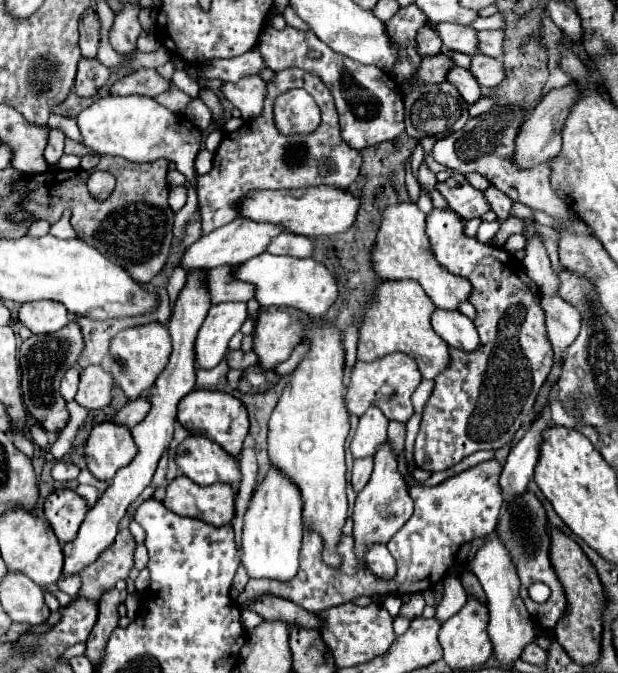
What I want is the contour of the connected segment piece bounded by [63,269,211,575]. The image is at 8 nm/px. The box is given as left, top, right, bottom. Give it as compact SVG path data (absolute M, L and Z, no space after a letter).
M205 269L187 273L187 283L179 291L179 297L175 301L175 307L173 307L173 313L169 319L169 335L173 341L173 351L171 351L169 363L151 387L151 411L139 425L135 425L131 429L131 435L139 447L139 453L129 465L125 465L117 471L117 477L109 483L107 491L97 499L95 507L89 509L77 537L63 545L63 555L65 555L63 573L65 575L79 573L83 567L91 565L91 561L95 561L95 557L99 557L99 553L103 549L107 549L113 543L117 529L119 529L119 521L123 519L127 507L151 483L157 463L173 439L173 423L177 419L177 403L183 399L183 395L193 391L193 385L195 385L195 347L193 347L195 337L199 333L203 317L207 315L207 309L211 307L211 297L207 297L207 289L203 289L205 275L207 275Z

